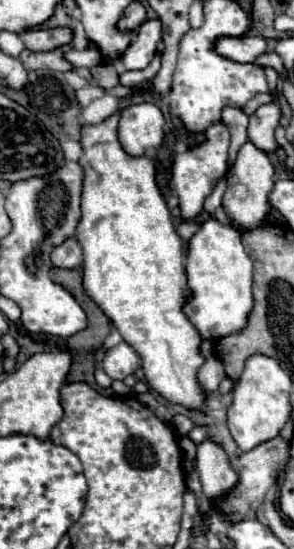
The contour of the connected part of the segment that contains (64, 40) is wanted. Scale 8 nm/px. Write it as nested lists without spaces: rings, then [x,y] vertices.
[[[54,28],[54,30],[26,30],[20,34],[26,48],[32,52],[48,52],[60,46],[66,46],[72,42],[72,30],[70,28]]]

